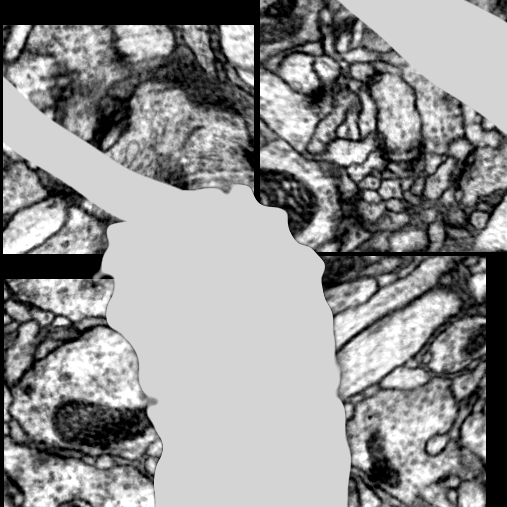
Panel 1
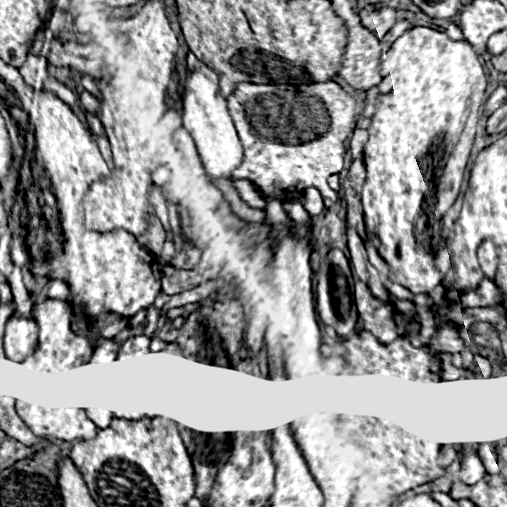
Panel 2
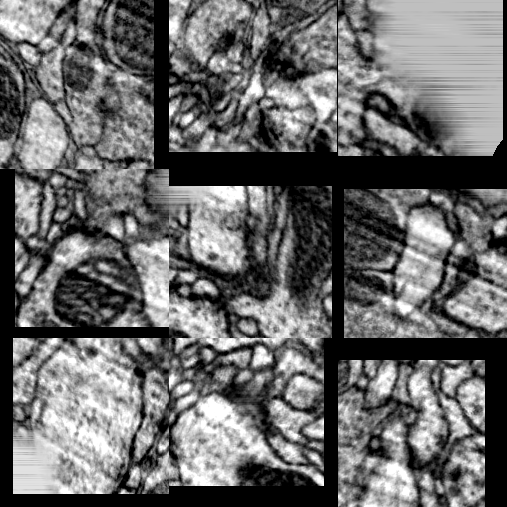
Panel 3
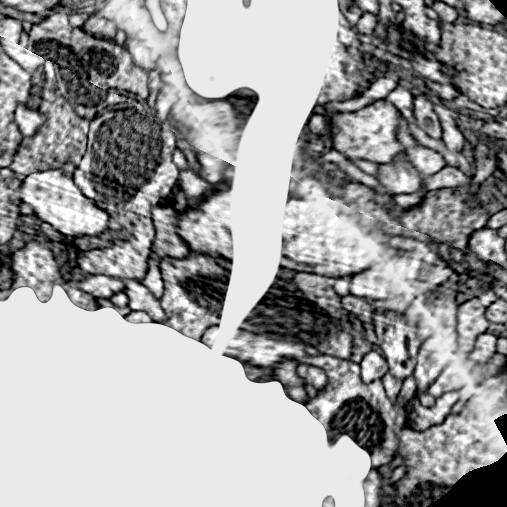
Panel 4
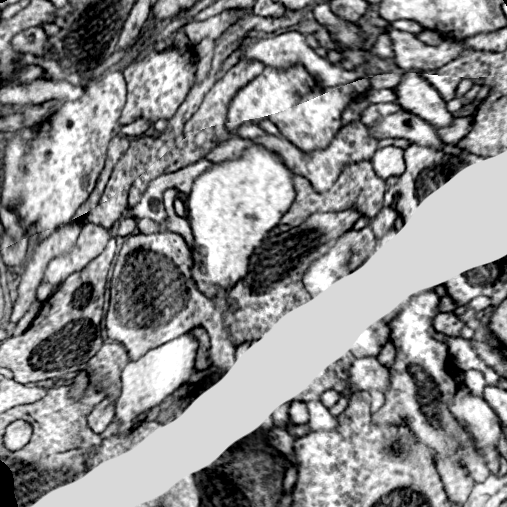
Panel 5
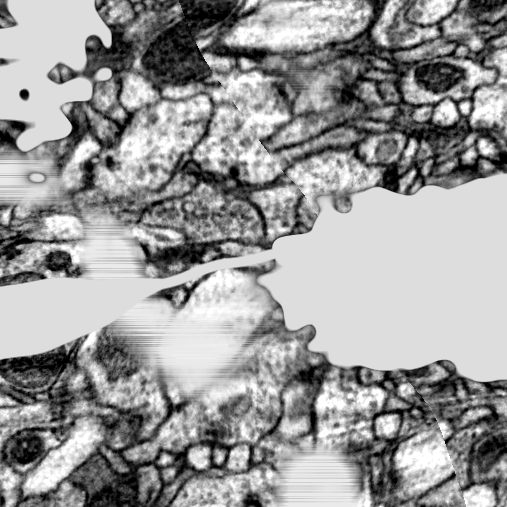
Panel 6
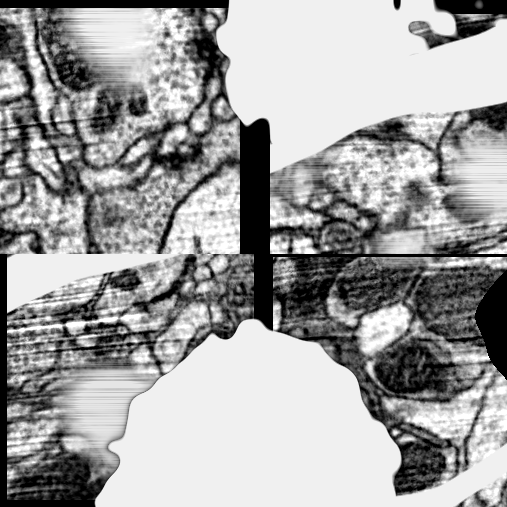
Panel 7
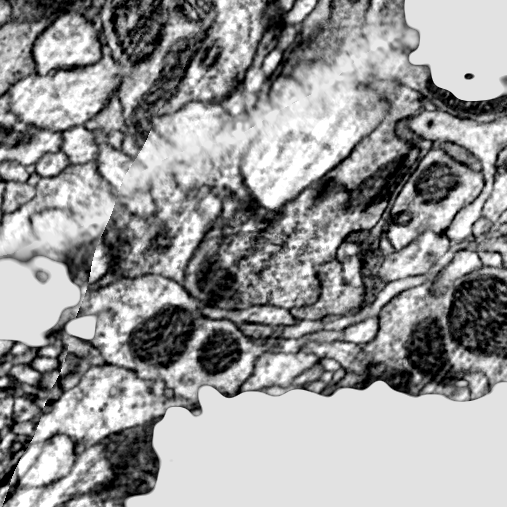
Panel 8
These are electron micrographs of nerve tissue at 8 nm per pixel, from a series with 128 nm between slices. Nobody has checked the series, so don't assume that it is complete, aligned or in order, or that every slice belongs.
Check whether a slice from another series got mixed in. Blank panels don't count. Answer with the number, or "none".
none

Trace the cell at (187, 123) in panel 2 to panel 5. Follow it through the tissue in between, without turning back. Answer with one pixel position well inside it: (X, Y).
(152, 377)

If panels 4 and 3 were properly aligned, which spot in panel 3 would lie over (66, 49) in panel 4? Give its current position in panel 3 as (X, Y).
(86, 105)

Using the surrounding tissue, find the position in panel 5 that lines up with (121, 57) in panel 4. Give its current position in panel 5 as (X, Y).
(72, 282)

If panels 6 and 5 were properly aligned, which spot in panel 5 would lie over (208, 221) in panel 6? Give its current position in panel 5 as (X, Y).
(179, 155)

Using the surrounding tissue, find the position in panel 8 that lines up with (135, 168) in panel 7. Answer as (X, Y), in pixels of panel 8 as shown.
(198, 118)

